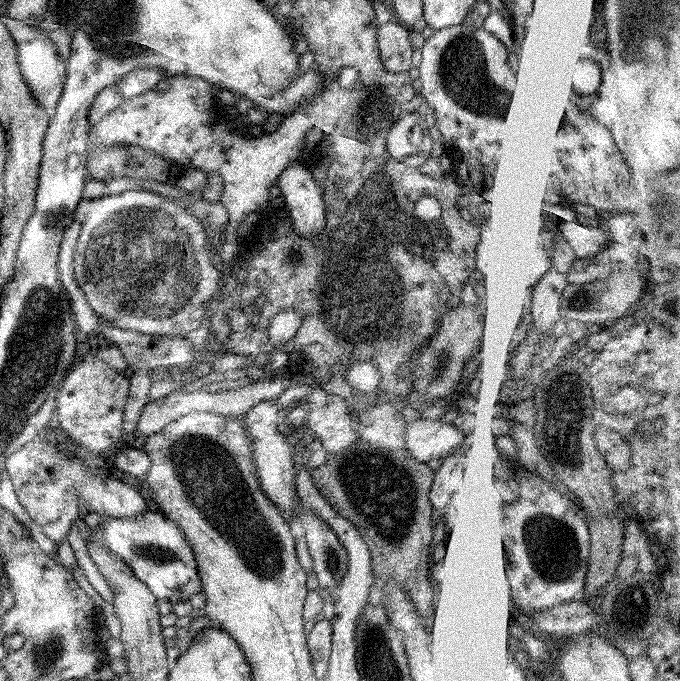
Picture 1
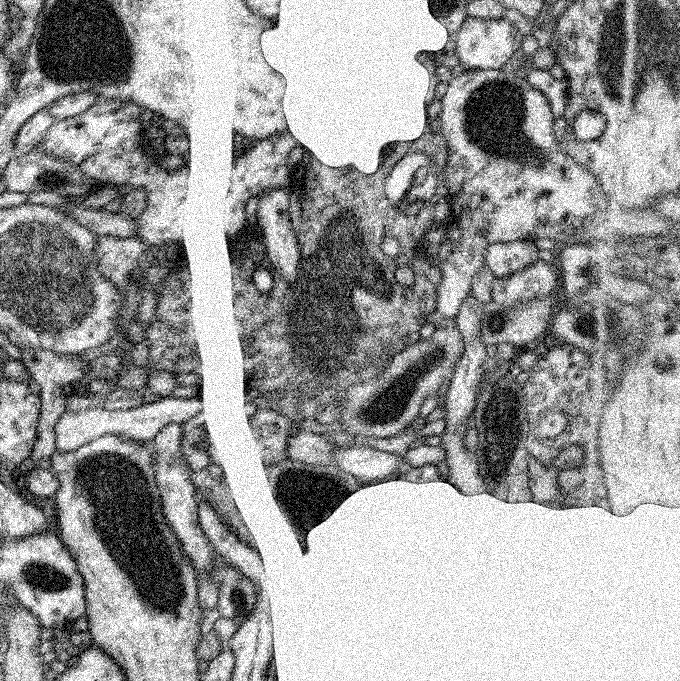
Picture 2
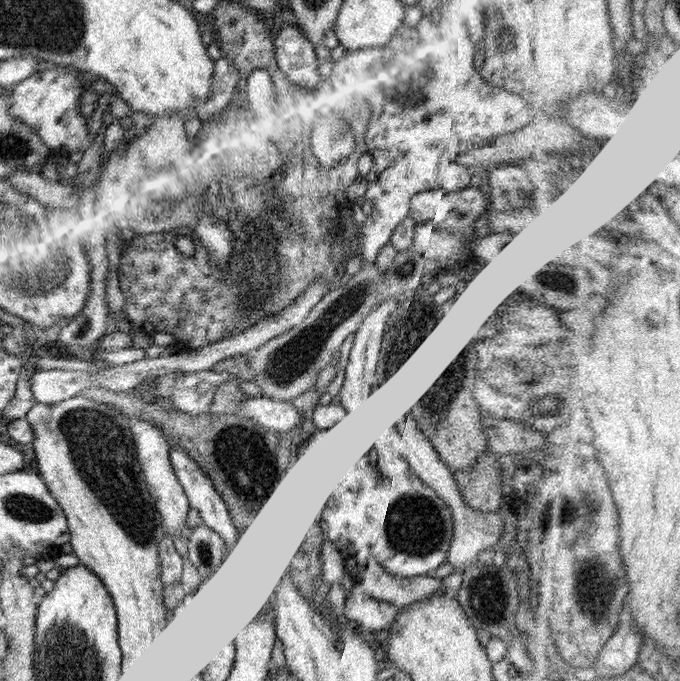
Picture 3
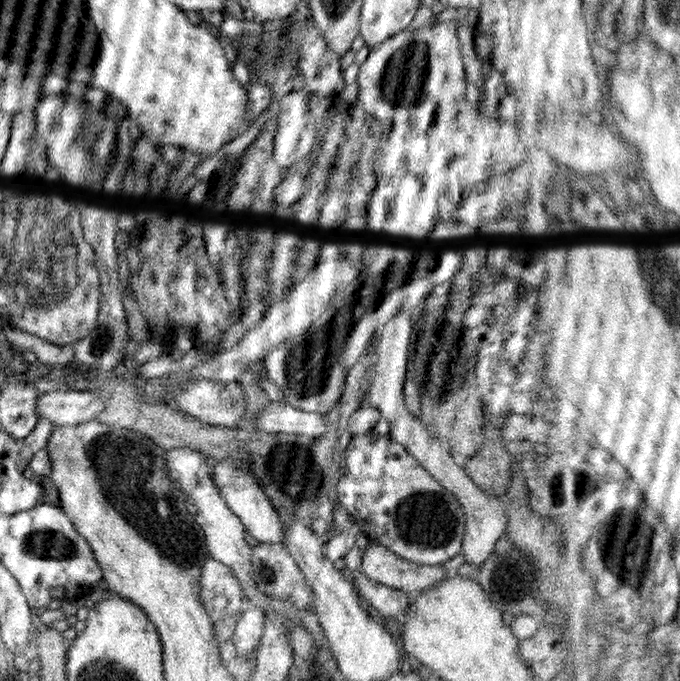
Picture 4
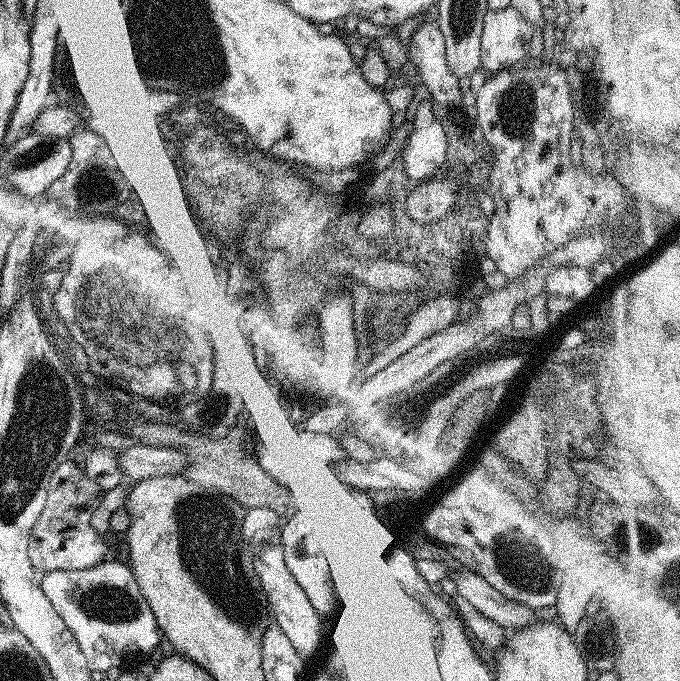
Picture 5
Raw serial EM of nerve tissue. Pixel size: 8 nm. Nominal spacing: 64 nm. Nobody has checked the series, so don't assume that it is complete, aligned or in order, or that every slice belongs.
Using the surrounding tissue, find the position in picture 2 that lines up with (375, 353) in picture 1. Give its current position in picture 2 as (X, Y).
(324, 384)

